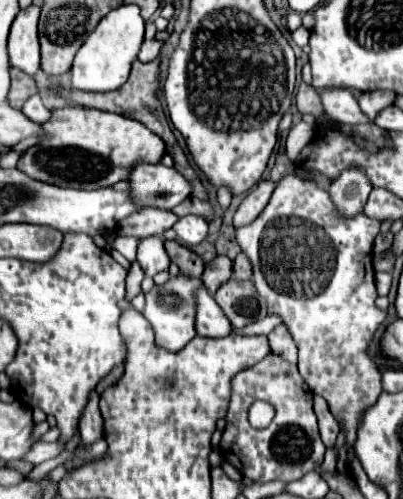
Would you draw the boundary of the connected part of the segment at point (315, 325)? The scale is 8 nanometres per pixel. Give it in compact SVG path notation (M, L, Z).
M287 174L277 182L265 210L251 224L237 228L235 234L241 250L253 264L253 282L257 292L265 296L269 314L279 314L283 318L283 324L287 324L299 348L299 374L315 394L329 402L331 412L345 426L347 444L351 446L363 410L375 404L383 392L381 374L367 356L373 332L387 316L387 312L375 306L377 290L371 264L371 248L381 222L367 218L363 212L345 220L331 204L327 190L319 188L313 180Z

